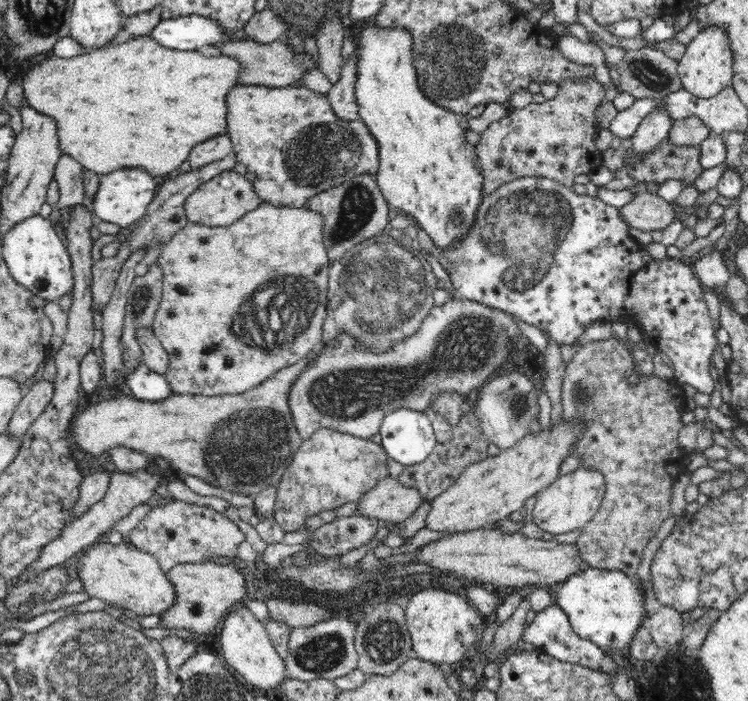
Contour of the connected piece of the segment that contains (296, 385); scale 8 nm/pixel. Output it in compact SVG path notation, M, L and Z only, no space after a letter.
M456 296L450 298L442 306L433 306L430 313L425 316L421 322L421 326L416 330L410 338L404 338L400 342L396 342L390 346L392 350L386 350L386 352L370 352L368 347L364 347L362 343L358 343L358 339L354 335L348 332L342 332L334 341L330 343L322 343L322 345L308 357L306 357L306 366L304 370L300 372L300 376L292 382L290 390L288 390L289 398L288 405L291 411L291 417L298 429L298 434L303 440L310 438L318 429L336 429L338 432L354 435L358 438L370 439L372 435L378 434L384 417L396 410L414 410L415 412L422 412L428 416L434 415L434 402L436 398L440 398L444 393L458 393L461 398L465 398L472 392L472 390L479 390L484 384L490 380L501 368L504 368L504 364L512 357L512 348L515 343L524 344L527 343L522 334L518 318L515 318L512 314L506 313L491 307L479 304L478 302L466 300Z

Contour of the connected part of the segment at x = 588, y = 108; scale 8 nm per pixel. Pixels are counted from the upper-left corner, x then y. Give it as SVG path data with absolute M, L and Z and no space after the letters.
M595 78L583 83L564 81L553 99L542 104L530 103L522 109L510 107L509 115L489 124L475 146L483 176L483 194L524 176L552 178L572 187L576 176L588 175L600 167L602 152L595 145L599 129L596 108L603 103L604 95L602 83Z

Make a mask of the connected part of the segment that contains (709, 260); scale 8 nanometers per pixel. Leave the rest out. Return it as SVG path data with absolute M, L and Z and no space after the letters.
M718 250L699 256L691 266L694 275L705 289L712 290L714 286L725 286L731 276L728 268L724 266L722 254Z

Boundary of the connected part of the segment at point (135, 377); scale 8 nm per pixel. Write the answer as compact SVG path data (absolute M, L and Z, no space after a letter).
M142 362L136 364L130 372L125 370L124 364L124 374L120 378L134 397L140 401L162 401L171 394L170 385L164 379L164 375L150 370Z

